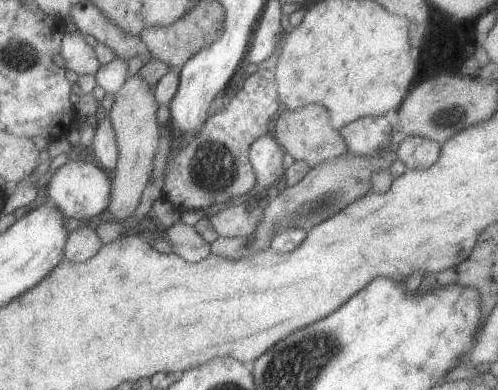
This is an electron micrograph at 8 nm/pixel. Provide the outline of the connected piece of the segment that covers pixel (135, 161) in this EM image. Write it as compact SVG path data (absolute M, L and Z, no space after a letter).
M132 76L117 95L114 109L109 113L117 129L121 149L121 158L113 173L113 203L109 207L112 219L133 219L138 207L142 205L144 191L152 181L161 129L158 119L161 102L158 101L156 90L157 86L150 86L142 76Z

